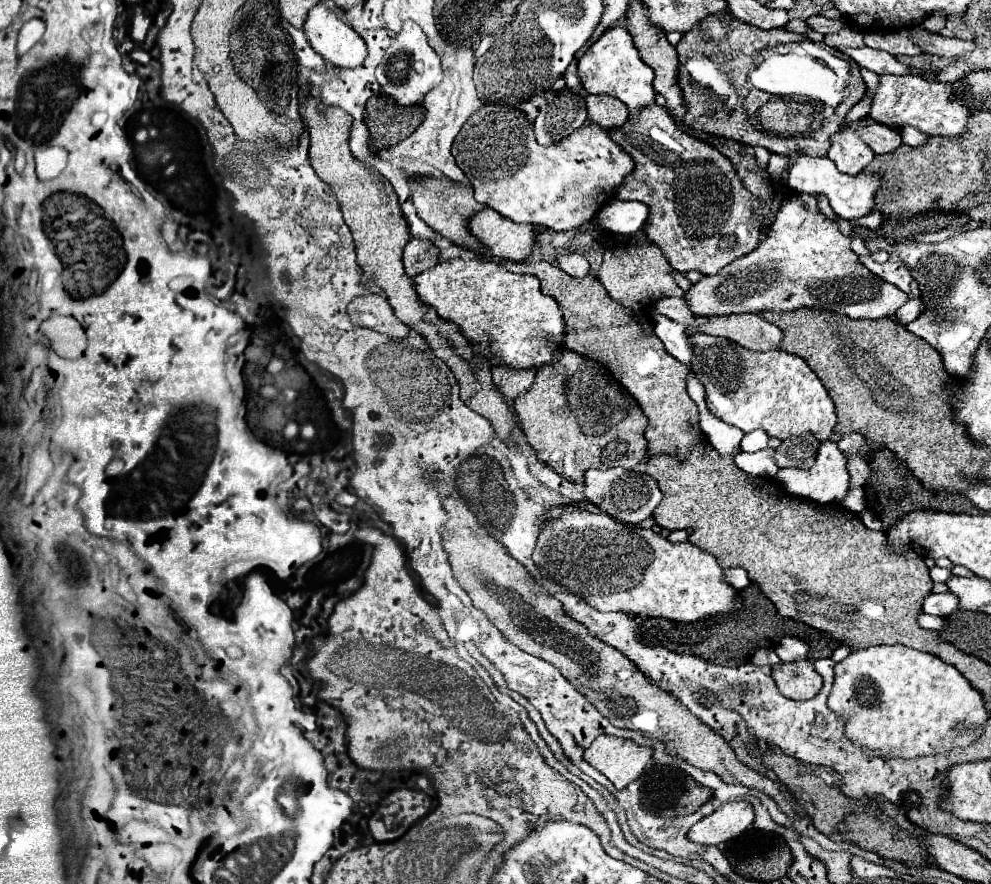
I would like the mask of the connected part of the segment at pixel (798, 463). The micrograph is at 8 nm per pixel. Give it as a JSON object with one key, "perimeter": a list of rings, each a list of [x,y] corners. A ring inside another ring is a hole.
{"perimeter":[[[810,434],[792,436],[776,448],[776,464],[778,468],[808,468],[816,462],[818,446],[820,442]]]}

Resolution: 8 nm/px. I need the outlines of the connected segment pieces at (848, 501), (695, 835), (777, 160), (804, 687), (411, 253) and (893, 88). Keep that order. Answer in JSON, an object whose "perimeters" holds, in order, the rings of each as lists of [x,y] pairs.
{"perimeters":[[[[856,488],[854,492],[848,492],[848,496],[844,498],[844,508],[848,508],[850,512],[862,512],[866,508],[866,502],[864,502],[864,490],[862,488]]],[[[744,800],[722,804],[714,814],[702,818],[688,830],[688,840],[702,846],[718,846],[746,832],[752,826],[754,810]]],[[[772,154],[770,156],[770,162],[768,162],[768,174],[772,176],[772,178],[782,178],[782,174],[786,172],[786,168],[788,168],[788,158],[784,158],[784,156],[778,156],[778,154]]],[[[798,660],[792,664],[778,664],[772,672],[778,690],[790,700],[810,700],[822,688],[822,676],[814,672],[808,660]]],[[[412,238],[404,246],[402,260],[404,260],[406,276],[416,276],[438,264],[438,248],[432,242]]],[[[884,74],[880,76],[880,86],[874,94],[870,116],[886,126],[892,128],[904,128],[904,126],[914,126],[926,136],[942,136],[942,138],[954,138],[962,136],[968,130],[968,118],[970,118],[970,108],[966,102],[966,92],[970,84],[964,78],[956,82],[934,82],[926,80],[922,76],[890,76]]]]}

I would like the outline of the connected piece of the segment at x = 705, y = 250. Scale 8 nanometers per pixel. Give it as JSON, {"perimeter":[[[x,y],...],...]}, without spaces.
{"perimeter":[[[656,104],[642,108],[640,114],[628,116],[628,120],[622,126],[612,128],[610,138],[634,160],[634,172],[626,176],[624,182],[616,188],[616,198],[640,200],[650,208],[650,216],[644,222],[642,230],[646,232],[650,242],[654,242],[662,250],[672,268],[676,268],[682,274],[690,270],[696,270],[700,274],[716,274],[732,260],[752,252],[752,248],[758,246],[760,226],[762,226],[758,222],[760,200],[756,200],[744,188],[732,162],[726,156],[722,156],[716,148],[712,148],[704,140],[698,140],[682,132],[666,108]]]}

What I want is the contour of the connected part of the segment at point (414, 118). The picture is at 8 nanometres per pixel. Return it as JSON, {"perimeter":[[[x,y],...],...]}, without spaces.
{"perimeter":[[[372,96],[366,102],[366,126],[370,132],[370,150],[380,152],[402,142],[422,122],[422,108],[396,108],[384,96]]]}

